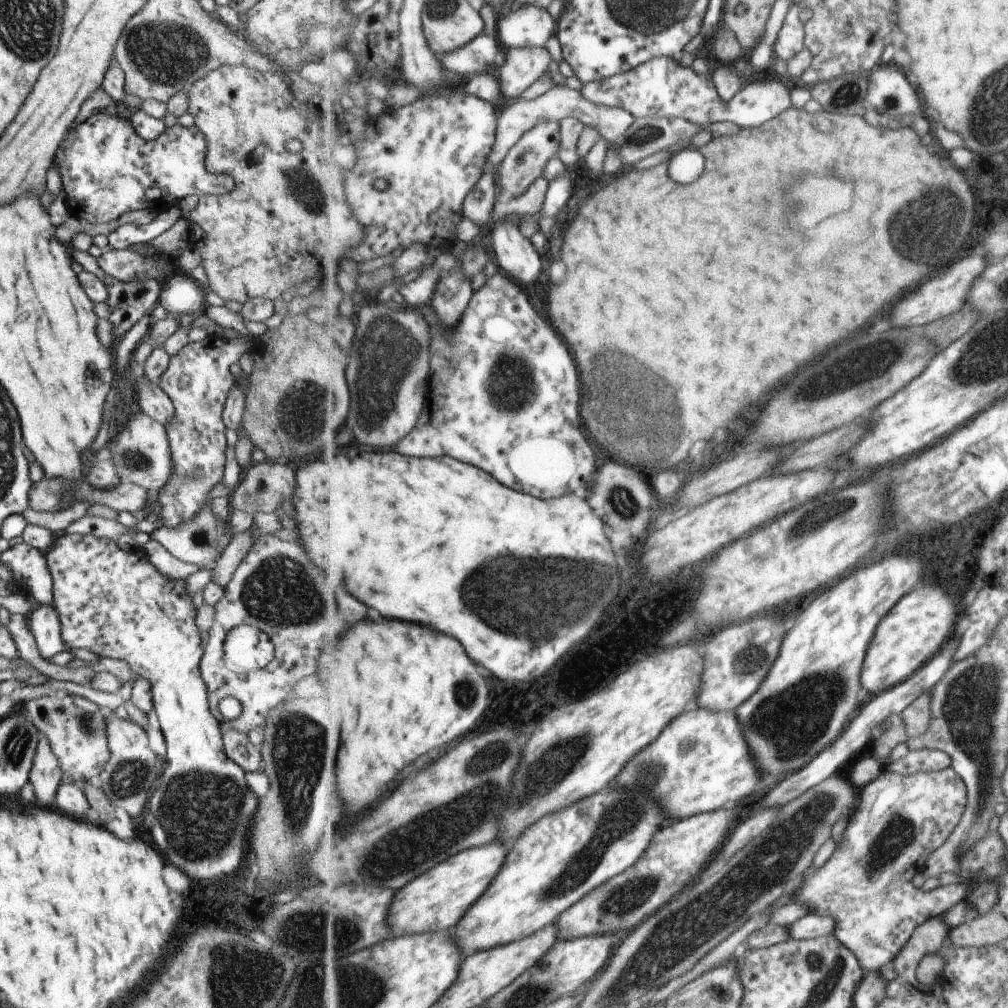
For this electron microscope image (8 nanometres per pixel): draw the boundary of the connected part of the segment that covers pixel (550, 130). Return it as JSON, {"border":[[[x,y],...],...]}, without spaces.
{"border":[[[557,122],[539,123],[526,132],[505,157],[498,170],[499,191],[508,191],[513,197],[523,194],[545,172],[549,158],[560,152],[560,124]]]}

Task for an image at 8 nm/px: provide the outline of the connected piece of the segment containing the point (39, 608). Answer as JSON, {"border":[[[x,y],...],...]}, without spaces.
{"border":[[[49,604],[34,605],[27,615],[29,632],[33,636],[33,649],[44,660],[59,652],[69,651],[69,648],[61,642],[60,625],[56,610]]]}

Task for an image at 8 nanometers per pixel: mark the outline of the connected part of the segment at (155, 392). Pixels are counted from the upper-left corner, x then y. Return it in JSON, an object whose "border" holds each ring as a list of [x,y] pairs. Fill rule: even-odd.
{"border":[[[145,378],[137,382],[135,388],[137,392],[137,404],[141,413],[149,416],[151,420],[159,422],[161,426],[169,426],[169,422],[173,418],[174,409],[171,400],[165,396],[158,384],[149,384]]]}

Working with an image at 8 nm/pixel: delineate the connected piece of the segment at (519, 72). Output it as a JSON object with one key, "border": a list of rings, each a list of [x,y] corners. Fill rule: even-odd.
{"border":[[[510,47],[498,76],[505,98],[520,98],[551,66],[552,56],[545,47]]]}

